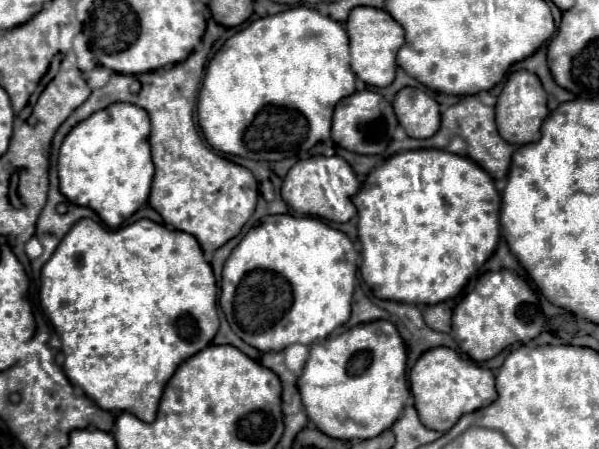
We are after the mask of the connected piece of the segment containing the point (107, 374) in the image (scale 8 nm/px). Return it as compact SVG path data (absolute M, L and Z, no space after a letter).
M93 219L71 227L41 269L41 307L53 323L65 353L65 375L101 409L127 411L141 421L155 421L167 381L175 369L211 345L217 329L217 283L195 237L169 231L149 219L109 229Z

